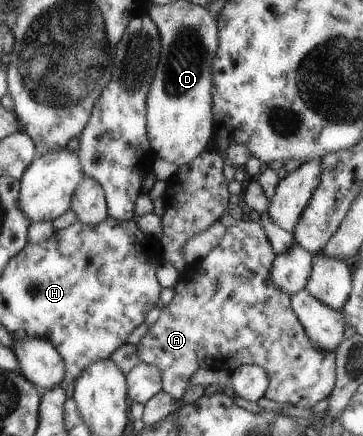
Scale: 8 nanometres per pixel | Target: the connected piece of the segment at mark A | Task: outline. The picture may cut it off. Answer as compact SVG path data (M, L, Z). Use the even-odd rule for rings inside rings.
M246 220L239 221L235 223L235 226L230 226L225 229L225 234L223 238L219 240L219 244L210 250L205 256L189 263L186 269L180 273L177 282L172 286L174 290L173 298L169 302L160 308L160 314L157 320L150 324L147 328L147 332L141 336L139 342L137 342L137 358L139 358L139 363L145 363L155 366L159 370L161 376L161 389L163 392L167 392L171 398L179 400L185 392L185 388L189 385L189 377L197 368L206 368L211 370L224 370L228 374L235 370L241 364L257 364L265 370L267 378L269 378L269 384L265 389L264 396L267 400L273 400L277 404L291 404L291 406L297 406L297 408L311 408L319 400L327 398L331 390L333 390L333 385L335 382L335 352L327 352L327 350L317 350L309 339L307 334L303 332L302 326L299 324L299 320L295 316L295 313L291 310L289 297L282 290L279 290L276 286L273 286L270 281L270 268L271 262L273 262L274 252L270 247L267 235L263 232L263 226L261 222L255 220L255 222Z

